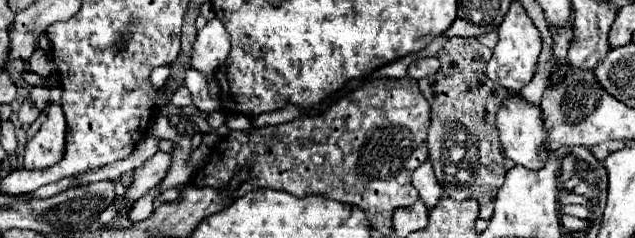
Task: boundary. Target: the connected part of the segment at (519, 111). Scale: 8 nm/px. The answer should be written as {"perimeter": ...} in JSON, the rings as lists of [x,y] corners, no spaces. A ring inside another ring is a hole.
{"perimeter":[[[515,91],[509,93],[497,111],[497,129],[499,129],[503,153],[511,161],[515,161],[523,167],[529,167],[529,169],[539,169],[543,165],[545,155],[547,155],[547,149],[543,147],[543,141],[547,139],[547,129],[543,125],[543,113],[541,113],[539,105],[529,103]]]}

